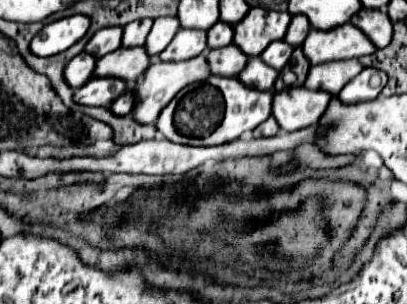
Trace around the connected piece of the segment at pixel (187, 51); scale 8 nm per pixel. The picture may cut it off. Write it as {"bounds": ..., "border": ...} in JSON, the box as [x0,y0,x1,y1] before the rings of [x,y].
{"bounds":[160,28,206,62],"border":[[[182,28],[174,36],[174,40],[166,46],[164,52],[160,52],[162,62],[178,62],[178,60],[190,60],[206,50],[206,32],[204,30],[188,30]]]}

